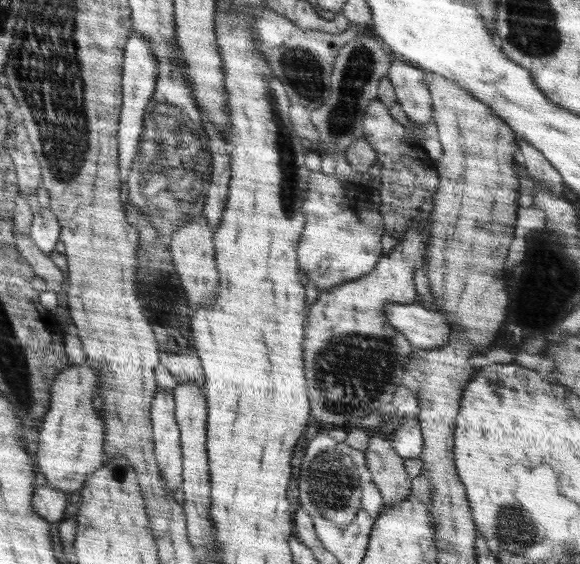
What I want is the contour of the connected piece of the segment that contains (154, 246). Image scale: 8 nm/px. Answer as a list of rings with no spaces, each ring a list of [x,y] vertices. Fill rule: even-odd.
[[[129,200],[125,202],[125,212],[127,220],[138,230],[137,298],[142,304],[144,315],[151,321],[159,348],[172,353],[189,352],[187,336],[191,330],[189,330],[189,316],[187,316],[188,296],[181,284],[180,274],[169,256],[170,244],[161,238],[150,220]]]

